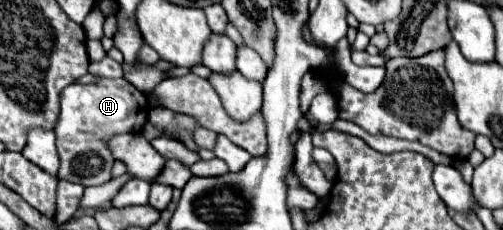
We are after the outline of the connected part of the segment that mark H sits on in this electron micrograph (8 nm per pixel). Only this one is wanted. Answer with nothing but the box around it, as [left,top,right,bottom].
[55,79,149,185]

